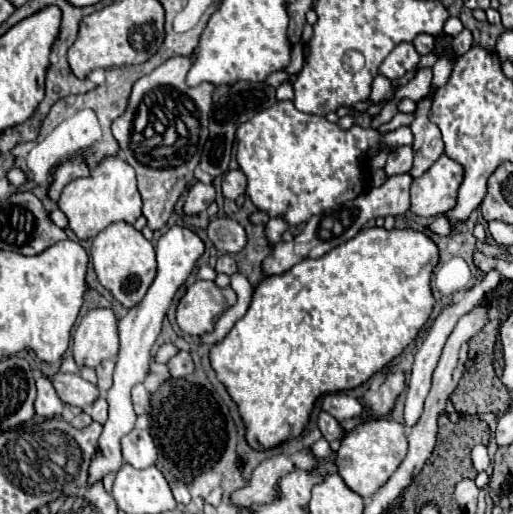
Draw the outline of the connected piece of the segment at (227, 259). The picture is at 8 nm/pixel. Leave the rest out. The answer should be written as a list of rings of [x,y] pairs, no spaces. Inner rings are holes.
[[[220,255],[216,261],[216,271],[226,273],[226,275],[234,275],[236,273],[236,261],[232,259],[232,255]]]

